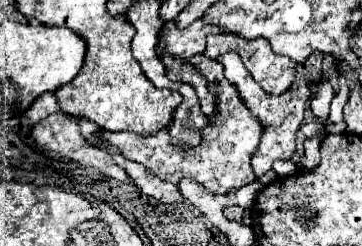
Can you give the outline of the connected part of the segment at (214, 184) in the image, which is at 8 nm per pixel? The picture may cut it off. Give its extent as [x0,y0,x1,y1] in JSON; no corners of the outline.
[98,56,262,194]

